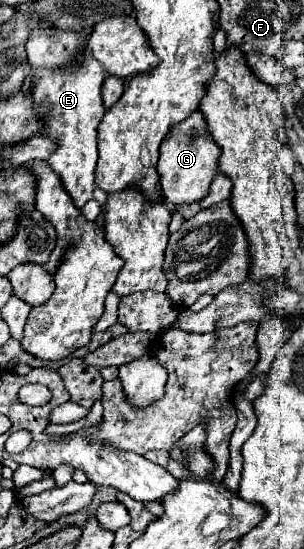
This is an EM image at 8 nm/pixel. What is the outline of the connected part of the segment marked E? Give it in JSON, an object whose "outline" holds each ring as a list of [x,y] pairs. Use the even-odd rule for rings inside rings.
{"outline":[[[89,53],[83,61],[63,71],[39,69],[33,77],[33,107],[35,113],[45,121],[45,135],[59,143],[57,151],[51,155],[49,165],[59,175],[65,191],[71,195],[77,209],[81,209],[89,199],[93,199],[93,173],[97,165],[97,125],[105,115],[101,101],[101,85],[105,71]]]}

